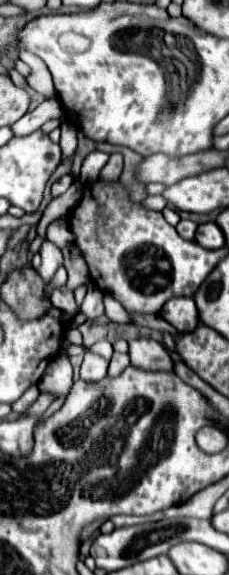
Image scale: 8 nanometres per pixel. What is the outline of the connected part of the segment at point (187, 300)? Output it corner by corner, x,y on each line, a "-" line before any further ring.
173,297
169,299
163,309
161,317
169,321
179,333
189,333
199,325
199,315
195,301
191,297

